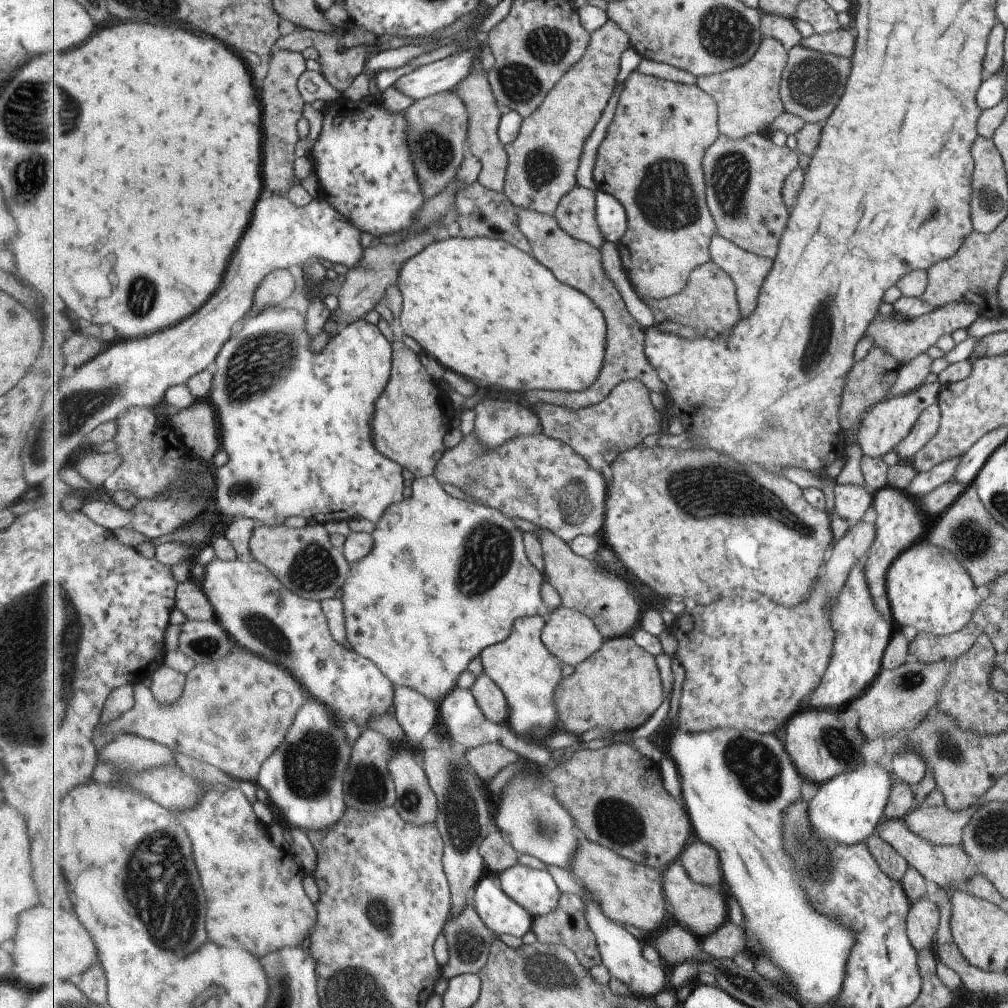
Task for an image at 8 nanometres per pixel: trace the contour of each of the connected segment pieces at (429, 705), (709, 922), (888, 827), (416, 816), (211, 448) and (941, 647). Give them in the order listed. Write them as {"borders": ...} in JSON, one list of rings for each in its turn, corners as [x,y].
{"borders":[[[[398,687],[394,691],[392,714],[411,746],[419,746],[431,730],[439,729],[439,704],[409,687]]],[[[680,861],[671,864],[663,874],[663,888],[669,905],[673,907],[674,918],[699,941],[708,938],[729,922],[729,906],[718,888],[696,883]]],[[[902,819],[881,820],[877,827],[877,834],[891,848],[897,856],[905,859],[909,867],[913,867],[924,878],[925,882],[935,882],[938,888],[948,890],[951,884],[968,881],[975,873],[976,868],[969,862],[968,856],[956,846],[934,845],[915,836]]],[[[397,747],[389,768],[398,794],[395,807],[403,820],[414,825],[436,824],[440,807],[438,796],[420,760]]],[[[209,400],[193,404],[171,417],[171,426],[181,436],[183,444],[207,463],[222,448],[217,410]]],[[[972,621],[960,631],[950,635],[935,636],[918,632],[913,640],[908,642],[908,653],[913,654],[920,663],[952,662],[971,648],[981,632],[983,632],[981,627],[976,626]]]]}

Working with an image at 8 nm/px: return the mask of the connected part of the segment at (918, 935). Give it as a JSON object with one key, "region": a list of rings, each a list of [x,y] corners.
{"region":[[[921,897],[909,903],[906,916],[906,935],[915,952],[921,949],[930,949],[938,927],[938,906]]]}

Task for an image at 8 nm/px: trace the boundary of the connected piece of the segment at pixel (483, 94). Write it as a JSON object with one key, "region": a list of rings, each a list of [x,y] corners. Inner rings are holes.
{"region":[[[475,61],[472,73],[463,82],[460,82],[453,91],[457,91],[460,94],[470,114],[470,130],[467,144],[468,152],[478,156],[484,166],[478,181],[489,190],[503,193],[506,186],[506,174],[509,164],[505,144],[506,139],[498,132],[500,120],[503,115],[499,112],[499,108],[497,108],[496,96],[492,91],[488,74],[485,74],[483,70],[485,70],[485,68],[483,68],[481,61]]]}

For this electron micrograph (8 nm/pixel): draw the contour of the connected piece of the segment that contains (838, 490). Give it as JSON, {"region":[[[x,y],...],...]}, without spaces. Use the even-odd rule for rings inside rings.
{"region":[[[835,484],[832,488],[834,496],[834,516],[849,520],[851,524],[859,521],[865,510],[872,504],[873,494],[865,486],[856,484]]]}

